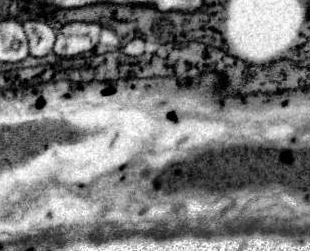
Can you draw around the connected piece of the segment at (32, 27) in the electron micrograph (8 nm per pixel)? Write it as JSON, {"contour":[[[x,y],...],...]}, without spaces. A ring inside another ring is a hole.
{"contour":[[[31,20],[31,22],[25,22],[23,28],[25,28],[25,34],[29,38],[29,54],[31,56],[41,58],[41,56],[47,56],[53,50],[57,34],[49,24]]]}

